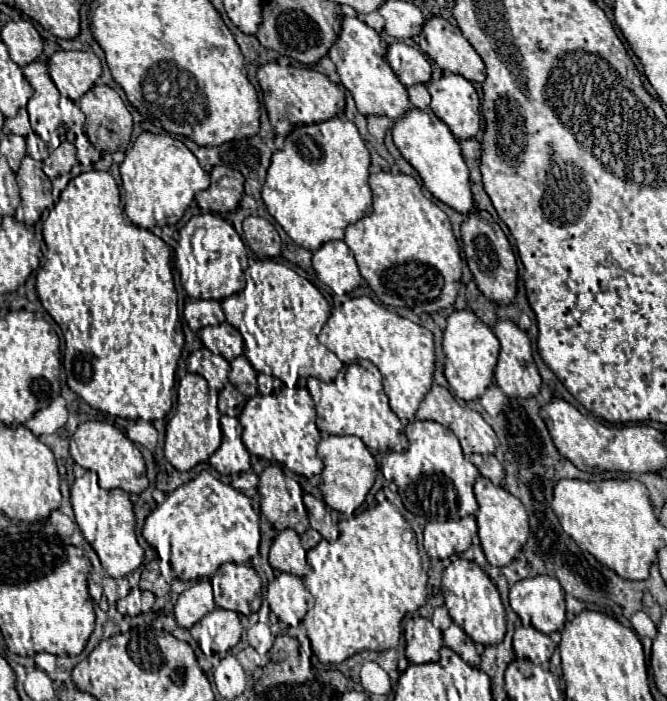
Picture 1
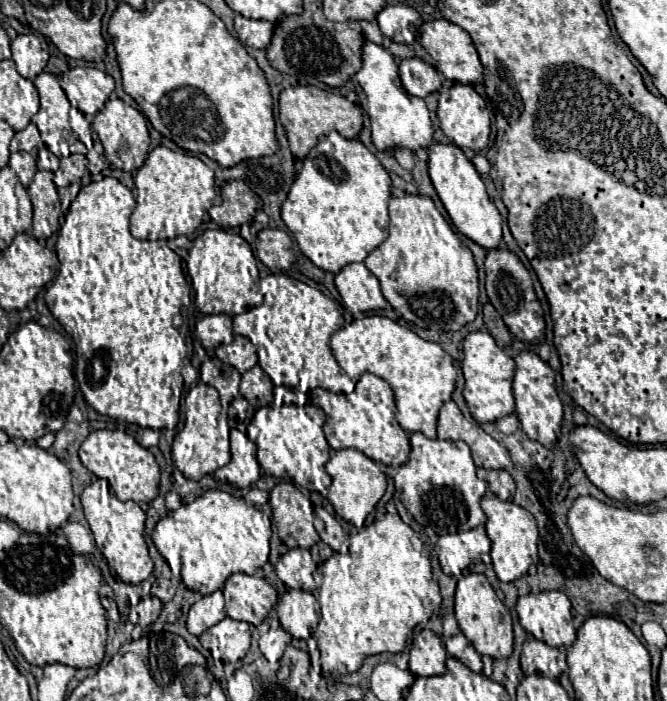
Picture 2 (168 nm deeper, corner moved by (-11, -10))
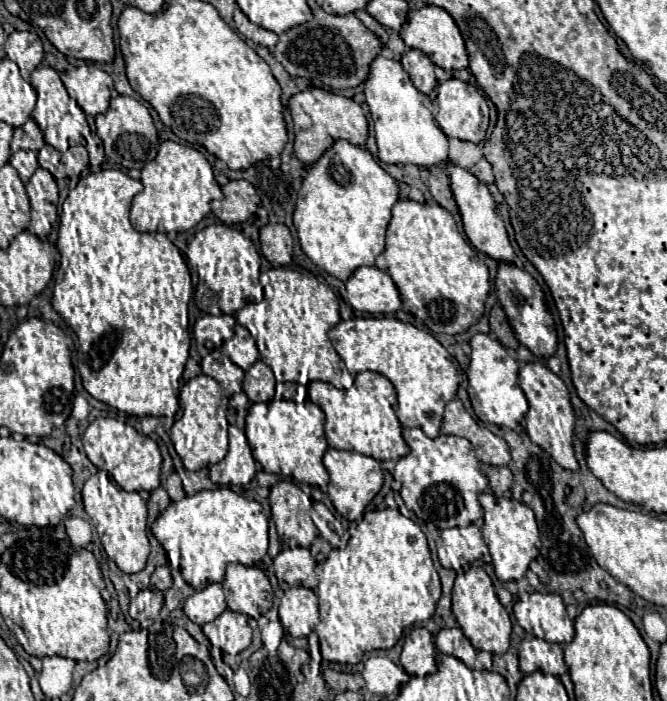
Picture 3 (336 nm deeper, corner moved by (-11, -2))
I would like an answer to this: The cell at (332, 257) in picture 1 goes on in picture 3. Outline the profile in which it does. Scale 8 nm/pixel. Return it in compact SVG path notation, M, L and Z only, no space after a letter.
M360 267L345 286L346 301L362 313L388 315L402 309L402 299L394 281L376 267Z

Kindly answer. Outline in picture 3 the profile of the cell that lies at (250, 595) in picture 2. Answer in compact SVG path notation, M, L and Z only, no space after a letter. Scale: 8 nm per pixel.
M230 563L226 567L226 579L222 585L228 609L232 611L246 613L258 619L272 607L274 599L272 585L264 575L264 571L260 571L258 567Z

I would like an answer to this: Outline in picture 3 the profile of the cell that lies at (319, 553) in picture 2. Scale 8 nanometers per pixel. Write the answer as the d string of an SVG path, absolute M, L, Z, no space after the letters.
M316 537L316 541L314 541L314 543L312 543L312 547L310 547L312 557L314 557L318 563L322 563L322 561L328 557L330 549L332 549L332 547L330 547L322 537Z

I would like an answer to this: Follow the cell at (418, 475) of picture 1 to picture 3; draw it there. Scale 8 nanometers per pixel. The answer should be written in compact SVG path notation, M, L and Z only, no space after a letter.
M404 429L404 441L410 453L396 463L394 479L402 483L400 497L404 505L422 521L434 523L438 529L464 527L482 519L484 511L478 503L478 495L488 487L488 479L480 473L480 463L472 451L472 445L464 437L440 435L430 439L422 429Z

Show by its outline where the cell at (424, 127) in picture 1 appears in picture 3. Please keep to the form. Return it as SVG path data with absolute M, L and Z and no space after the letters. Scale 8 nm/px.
M452 163L446 165L446 171L450 175L450 183L452 183L452 193L454 193L454 199L458 203L458 209L460 209L460 215L462 215L462 223L464 223L464 231L466 231L466 237L470 239L470 243L486 253L488 257L496 259L498 263L510 263L514 265L514 249L508 241L508 233L506 233L506 227L504 227L504 221L496 209L496 203L490 195L490 191L486 189L486 185L482 181L478 181L470 171L464 171Z

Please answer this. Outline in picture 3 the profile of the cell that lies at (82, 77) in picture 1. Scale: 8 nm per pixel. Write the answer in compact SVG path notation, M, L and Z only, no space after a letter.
M80 65L72 71L60 73L68 95L80 105L86 115L100 115L108 109L112 79L108 73L96 69L94 65Z

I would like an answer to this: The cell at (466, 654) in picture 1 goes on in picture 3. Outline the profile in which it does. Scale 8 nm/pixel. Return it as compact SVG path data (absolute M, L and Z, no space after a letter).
M444 627L438 635L436 635L436 649L440 653L446 655L454 655L456 659L464 661L468 667L474 665L474 657L476 657L476 649L472 647L472 643L464 637L460 627L448 629Z

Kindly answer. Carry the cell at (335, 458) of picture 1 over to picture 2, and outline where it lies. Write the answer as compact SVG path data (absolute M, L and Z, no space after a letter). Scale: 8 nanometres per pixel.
M340 449L330 453L330 461L326 463L326 471L332 477L328 499L334 505L334 511L344 521L361 528L365 524L368 513L376 507L380 497L386 491L386 475L380 471L378 463L366 457L356 449Z

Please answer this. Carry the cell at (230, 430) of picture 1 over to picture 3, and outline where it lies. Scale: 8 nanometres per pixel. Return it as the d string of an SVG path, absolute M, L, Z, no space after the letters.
M232 425L228 429L230 447L226 457L220 463L210 465L210 479L212 483L224 485L248 485L256 473L256 461L250 453L248 439L242 429Z

